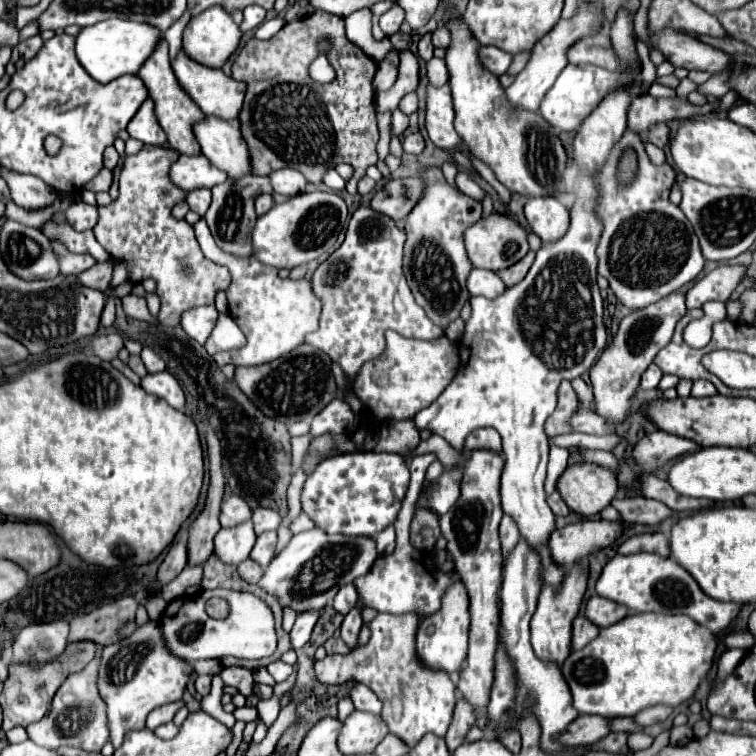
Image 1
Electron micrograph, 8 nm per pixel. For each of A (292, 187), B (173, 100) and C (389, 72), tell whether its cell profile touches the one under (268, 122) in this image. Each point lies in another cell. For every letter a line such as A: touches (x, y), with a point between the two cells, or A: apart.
A: touches (290, 168)
B: apart
C: touches (373, 77)

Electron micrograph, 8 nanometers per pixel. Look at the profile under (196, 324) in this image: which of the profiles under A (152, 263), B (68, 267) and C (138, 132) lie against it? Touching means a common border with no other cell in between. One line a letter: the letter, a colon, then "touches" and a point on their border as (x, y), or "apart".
A: touches (192, 308)
B: apart
C: apart

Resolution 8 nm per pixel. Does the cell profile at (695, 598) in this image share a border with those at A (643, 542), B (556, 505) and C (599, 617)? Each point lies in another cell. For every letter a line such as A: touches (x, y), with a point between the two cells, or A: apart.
A: touches (644, 551)
B: apart
C: touches (614, 601)

